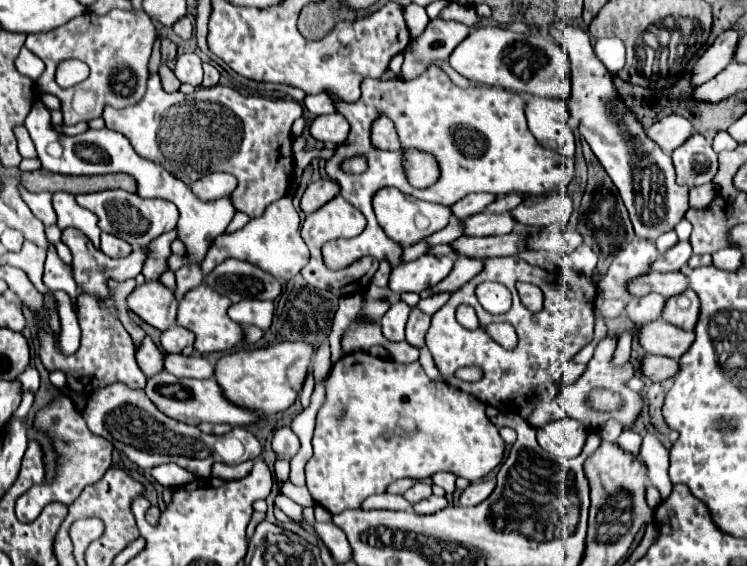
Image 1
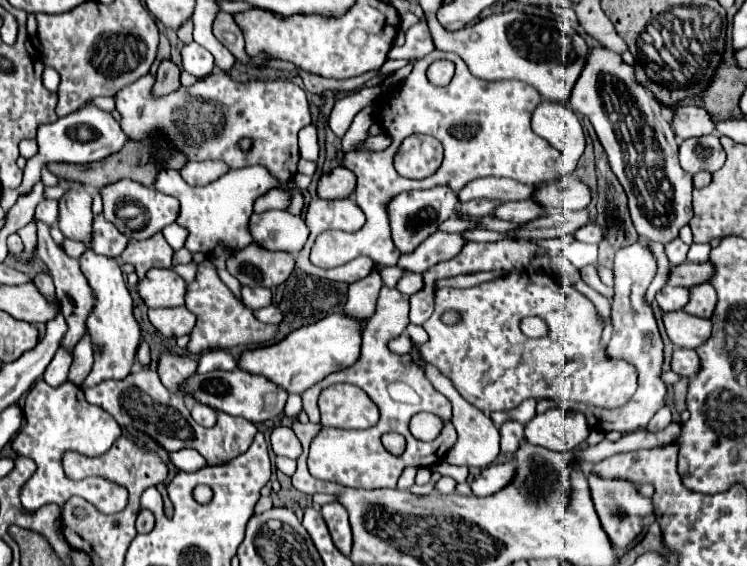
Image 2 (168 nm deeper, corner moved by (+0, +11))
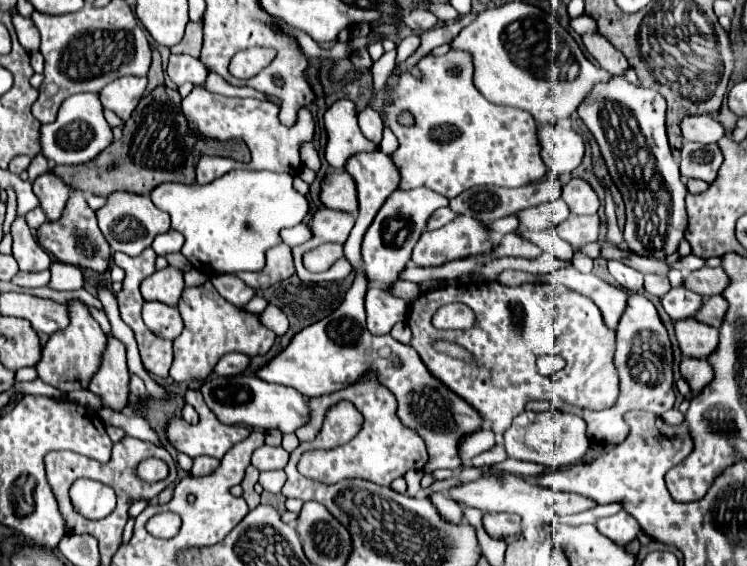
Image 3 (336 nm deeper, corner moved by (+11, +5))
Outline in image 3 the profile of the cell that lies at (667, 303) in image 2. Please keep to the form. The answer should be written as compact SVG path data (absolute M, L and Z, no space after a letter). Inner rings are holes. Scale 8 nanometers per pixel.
M685 287L671 289L667 295L661 297L661 303L663 303L665 311L671 315L673 321L679 321L679 319L687 319L687 317L697 315L697 311L701 309L703 301L705 299L701 295L685 289Z

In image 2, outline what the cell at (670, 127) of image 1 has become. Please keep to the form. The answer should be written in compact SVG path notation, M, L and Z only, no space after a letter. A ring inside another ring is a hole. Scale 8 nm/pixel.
M678 105L670 117L672 129L680 139L700 137L704 133L714 131L714 123L710 121L708 113L696 105Z

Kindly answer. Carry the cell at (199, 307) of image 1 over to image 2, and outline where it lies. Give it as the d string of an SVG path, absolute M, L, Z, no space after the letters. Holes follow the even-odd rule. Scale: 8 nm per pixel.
M204 261L198 265L196 279L186 287L186 309L196 315L196 327L190 334L187 345L193 355L200 355L206 349L230 349L238 345L252 345L252 343L266 343L276 335L276 325L260 323L252 311L248 311L236 295L226 287L226 283L218 277L216 267L212 261Z

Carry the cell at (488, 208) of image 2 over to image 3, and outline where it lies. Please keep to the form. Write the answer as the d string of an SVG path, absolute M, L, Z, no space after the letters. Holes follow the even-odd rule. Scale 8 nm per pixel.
M449 207L445 209L437 209L429 219L427 219L427 225L425 225L425 231L433 231L433 229L439 229L443 227L445 223L453 221L457 215L453 211L449 211Z

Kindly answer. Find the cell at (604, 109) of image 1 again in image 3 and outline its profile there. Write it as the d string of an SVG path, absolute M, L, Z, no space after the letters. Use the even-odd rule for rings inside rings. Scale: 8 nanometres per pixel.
M621 75L613 77L609 83L599 83L579 107L579 117L593 131L601 147L603 159L609 167L609 173L623 195L625 209L627 209L627 223L625 223L627 249L633 251L635 255L657 257L657 259L665 259L667 255L675 253L687 231L687 211L685 211L687 187L679 177L679 165L675 163L667 141L665 111L667 111L667 103L655 89L631 85Z

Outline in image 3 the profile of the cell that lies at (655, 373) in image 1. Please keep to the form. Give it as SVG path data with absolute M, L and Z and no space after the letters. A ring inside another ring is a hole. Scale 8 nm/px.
M685 357L681 361L681 373L689 381L693 393L699 393L703 387L707 387L715 379L715 371L711 363L705 359L695 359L695 357L693 359Z

